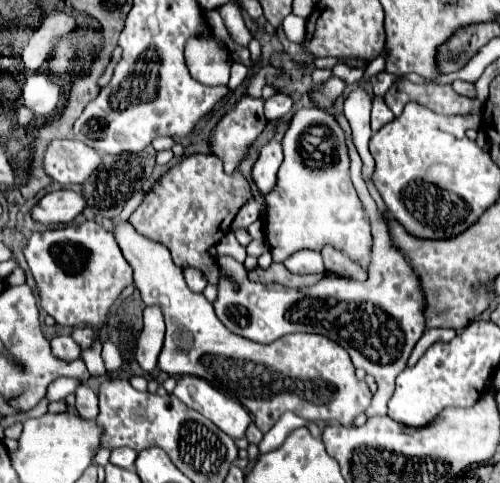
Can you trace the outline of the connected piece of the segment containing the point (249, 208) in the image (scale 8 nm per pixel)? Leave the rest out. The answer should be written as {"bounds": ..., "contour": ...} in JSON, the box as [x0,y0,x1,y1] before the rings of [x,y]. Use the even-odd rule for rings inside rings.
{"bounds":[231,200,261,228],"contour":[[[257,200],[247,202],[247,204],[239,210],[239,214],[237,214],[237,218],[233,220],[231,226],[235,226],[235,228],[249,226],[249,224],[253,224],[253,222],[259,218],[259,214],[261,214],[261,206],[259,206],[259,202],[257,202]]]}

